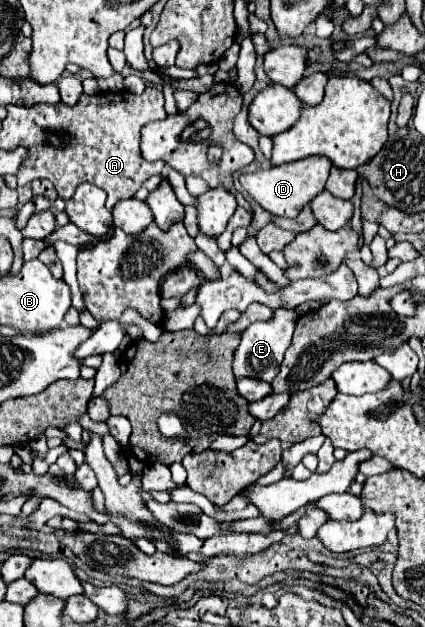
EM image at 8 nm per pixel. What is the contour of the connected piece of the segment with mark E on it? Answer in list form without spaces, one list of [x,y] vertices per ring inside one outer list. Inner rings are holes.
[[[277,309],[269,321],[257,321],[257,323],[249,325],[243,331],[241,343],[233,353],[233,359],[237,359],[237,371],[233,371],[235,377],[247,375],[247,377],[263,379],[263,381],[271,383],[279,371],[279,365],[283,361],[283,353],[291,343],[295,321],[297,321],[297,313],[293,309]]]

